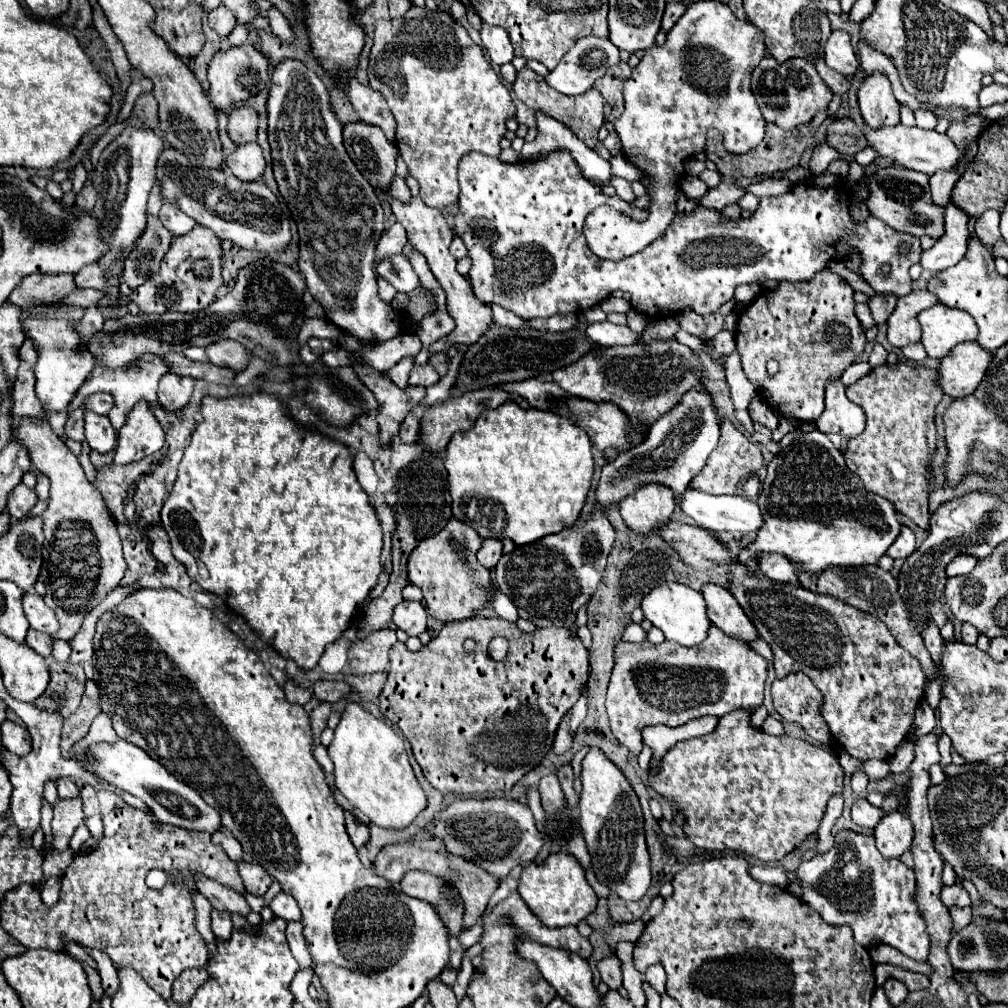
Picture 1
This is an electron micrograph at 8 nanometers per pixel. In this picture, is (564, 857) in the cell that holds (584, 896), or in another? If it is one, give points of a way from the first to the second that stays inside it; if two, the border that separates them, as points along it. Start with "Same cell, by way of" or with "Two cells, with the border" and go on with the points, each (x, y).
Same cell, by way of (584, 893), (568, 882)

